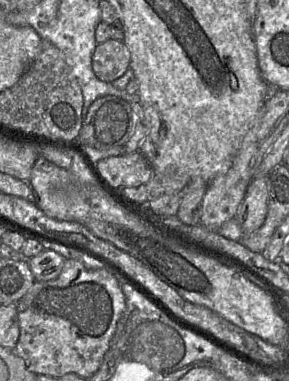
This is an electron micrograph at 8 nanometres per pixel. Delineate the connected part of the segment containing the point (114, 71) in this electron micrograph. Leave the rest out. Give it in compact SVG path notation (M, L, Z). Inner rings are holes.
M109 39L96 46L92 55L92 69L98 79L112 83L130 66L130 52L123 41Z

